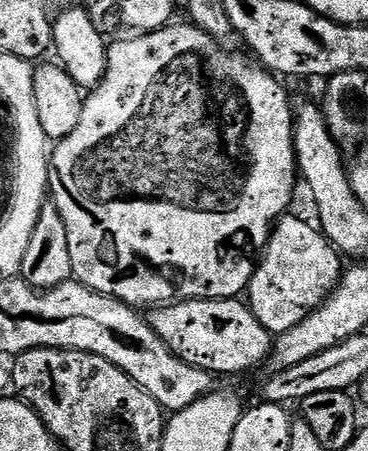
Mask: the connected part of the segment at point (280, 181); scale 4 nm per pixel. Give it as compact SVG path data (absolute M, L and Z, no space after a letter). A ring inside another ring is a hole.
M171 23L155 32L131 35L131 40L115 39L106 49L106 76L85 97L79 125L72 130L72 134L68 134L68 138L57 141L52 148L52 172L56 177L52 202L60 210L60 218L64 218L64 226L68 230L68 254L72 254L73 279L93 292L123 300L139 310L165 306L179 300L233 300L241 297L250 287L250 279L254 277L255 267L270 243L275 223L287 215L289 208L286 207L294 200L296 108L293 103L290 105L290 96L282 85L285 83L255 63L249 55L237 56L230 52L234 50L224 50L223 45L194 24L178 23ZM210 72L226 76L230 84L210 84Z

